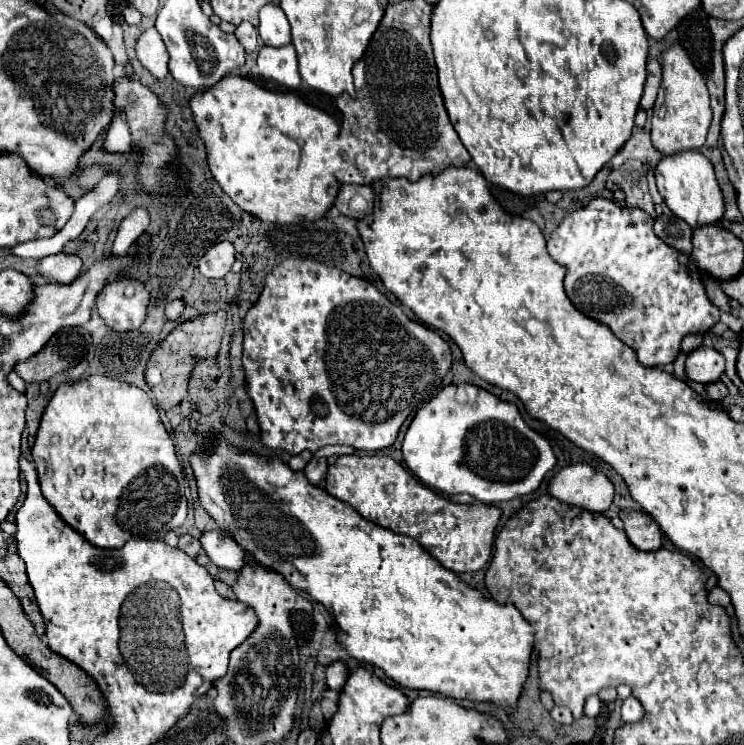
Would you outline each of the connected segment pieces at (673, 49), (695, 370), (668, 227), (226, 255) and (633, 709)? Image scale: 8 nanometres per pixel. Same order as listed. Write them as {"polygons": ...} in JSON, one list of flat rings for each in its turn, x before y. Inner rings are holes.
{"polygons":[[[670,45,662,53,662,93,666,115,652,119,652,143,662,155,672,155,682,149,700,149,706,141,706,131,712,121,710,97,702,73,694,67,682,45]],[[698,347,686,359,686,375,698,383,714,383,724,373,724,357,714,347]],[[660,215,654,221,654,233,670,247,678,249,680,253,692,251,692,229,686,225,686,221,674,217,674,215]],[[220,241,202,255,202,259,198,261,198,269,204,277,224,277,232,269,234,259,234,245,230,241]],[[630,695,622,705,622,723,634,725,634,723,642,721,642,717,644,717,644,709,642,709,640,701]]]}

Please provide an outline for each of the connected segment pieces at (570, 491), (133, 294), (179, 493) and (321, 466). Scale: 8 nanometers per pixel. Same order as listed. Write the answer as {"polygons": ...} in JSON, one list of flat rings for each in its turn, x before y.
{"polygons":[[[578,463,562,469,550,479,548,495,590,513,606,513,614,501,614,485,588,463]],[[118,279,100,291,96,309,110,329,132,331,144,323,148,303,150,295,140,281]],[[90,375,88,379,82,379,78,383,62,383,54,397,50,399,42,421,40,421,40,429,36,433,36,443,32,447,32,457,36,463,36,471,38,471,38,479,40,479,40,487,42,493,46,497,46,501,54,507,54,511,58,511,58,515,62,517,62,521,66,521,70,527,74,527,74,531,78,531,86,541,90,541,94,547,102,547,102,549,118,549,122,547,126,541,130,539,150,539,150,541,158,541,164,539,164,535,172,529,178,529,188,513,188,501,186,501,186,483,184,483,184,475,182,475,182,467,176,459,174,453,174,443,166,431,166,427,162,425,160,417,158,417,158,409,154,405,154,401,150,399,150,395,134,385,128,385,124,381,118,379,110,379,110,377,102,377,102,375]],[[312,457,310,463,306,465,304,473,306,473,306,477,308,477,314,485,318,485,318,483,324,479,326,469,328,469,328,463,326,463,324,457,320,457,320,459,318,459,318,457]]]}

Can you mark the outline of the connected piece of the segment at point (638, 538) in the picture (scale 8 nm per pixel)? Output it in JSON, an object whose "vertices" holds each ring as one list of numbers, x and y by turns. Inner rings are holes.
{"vertices":[[622,511,624,531,634,547,640,551,656,551,662,547,662,531,656,521,644,511]]}

